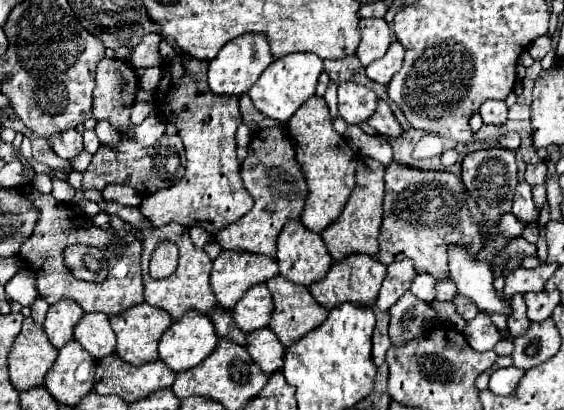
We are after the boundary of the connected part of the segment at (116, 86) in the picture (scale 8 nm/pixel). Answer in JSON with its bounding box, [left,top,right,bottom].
[93,58,139,132]

